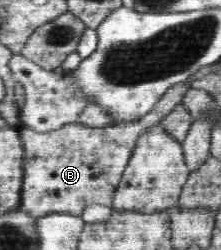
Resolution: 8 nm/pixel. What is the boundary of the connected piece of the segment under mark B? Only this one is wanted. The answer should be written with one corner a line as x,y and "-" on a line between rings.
185,81
174,84
163,95
149,114
135,122
89,128
71,123
61,128
39,133
32,128
19,127
24,150
24,174
21,188
21,208
31,216
40,217
51,213
69,213
81,216
90,204
112,206
113,194
129,164
137,139
149,127
159,125
189,90

